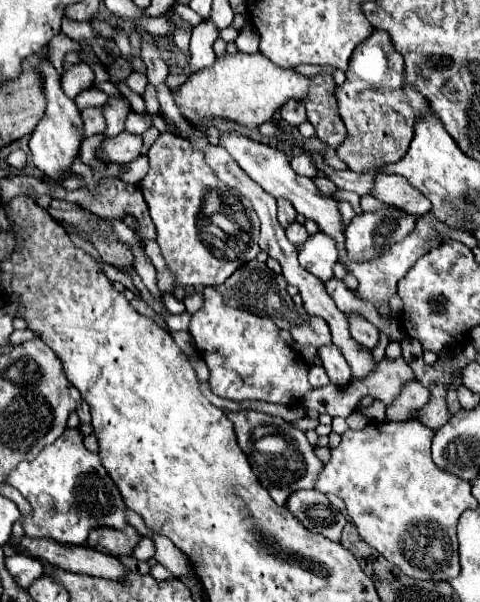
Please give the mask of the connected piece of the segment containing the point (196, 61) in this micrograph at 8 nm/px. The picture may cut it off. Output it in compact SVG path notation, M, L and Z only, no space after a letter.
M202 21L198 27L194 27L192 31L192 39L190 39L190 63L184 69L177 66L169 68L170 74L190 74L198 69L208 67L210 63L214 63L214 51L212 51L212 43L218 39L218 29L212 21Z

